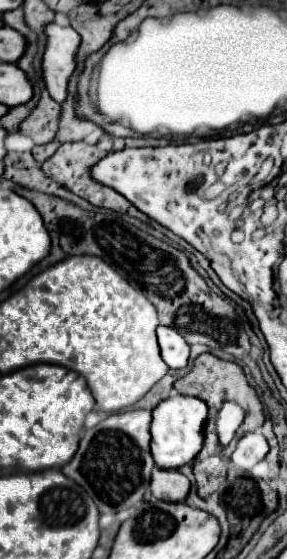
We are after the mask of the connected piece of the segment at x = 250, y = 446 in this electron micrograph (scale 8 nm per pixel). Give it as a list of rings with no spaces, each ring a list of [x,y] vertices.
[[[252,431],[252,433],[246,433],[238,445],[236,445],[236,451],[232,453],[232,463],[234,467],[238,469],[252,469],[258,461],[262,461],[268,453],[268,443],[266,443],[266,437],[258,431]]]

